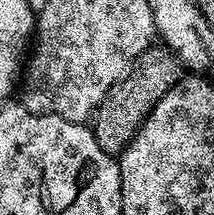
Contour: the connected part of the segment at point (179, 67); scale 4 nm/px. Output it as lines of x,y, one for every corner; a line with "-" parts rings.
152,43
141,54
122,79
108,91
105,99
93,114
93,136
102,149
112,155
122,153
124,147
135,137
151,109
180,79
185,76
185,66
179,56
162,43

